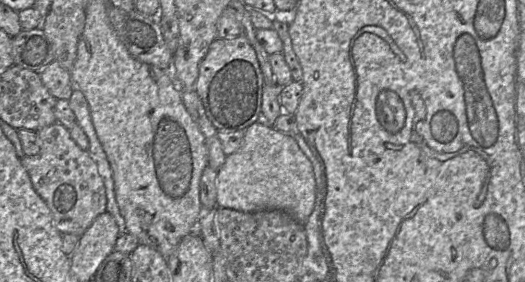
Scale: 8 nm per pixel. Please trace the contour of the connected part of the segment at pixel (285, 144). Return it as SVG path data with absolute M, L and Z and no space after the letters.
M256 121L244 130L240 148L226 156L216 172L215 186L217 208L243 213L282 211L304 227L314 210L318 181L291 134Z

